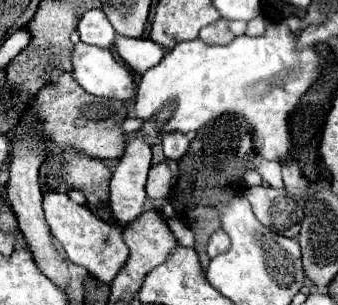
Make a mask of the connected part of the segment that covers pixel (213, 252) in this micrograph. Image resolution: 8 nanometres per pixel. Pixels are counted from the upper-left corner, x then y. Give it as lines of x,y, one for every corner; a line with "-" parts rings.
217,230
217,232
211,236
211,240
209,240
207,252
209,252
209,256
211,256
211,258
215,258
217,254
227,252
227,250
229,250
229,246
231,246
229,236
227,236
223,230

